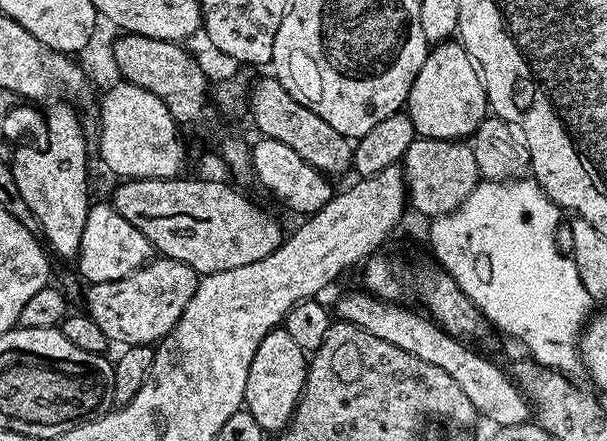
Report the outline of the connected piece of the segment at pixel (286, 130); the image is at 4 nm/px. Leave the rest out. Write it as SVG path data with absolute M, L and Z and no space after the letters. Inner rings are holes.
M267 74L264 80L257 81L249 88L249 104L250 100L251 120L260 132L260 137L285 142L285 146L297 150L297 154L301 154L301 158L305 158L309 166L328 177L336 178L335 176L351 168L352 141L337 134L337 130L333 130L333 126L329 126L325 118L320 118L318 114L313 114L313 110L301 106L297 98L290 96L285 86L281 86L281 82L275 79L274 75Z

